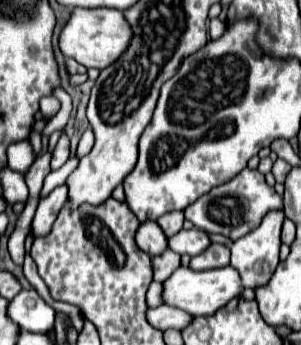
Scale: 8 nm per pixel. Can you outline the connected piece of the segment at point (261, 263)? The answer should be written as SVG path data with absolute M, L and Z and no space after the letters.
M269 211L257 229L231 243L231 267L235 267L241 273L245 287L263 287L263 283L267 283L267 279L271 279L271 275L275 273L275 267L279 263L283 219L283 211Z

